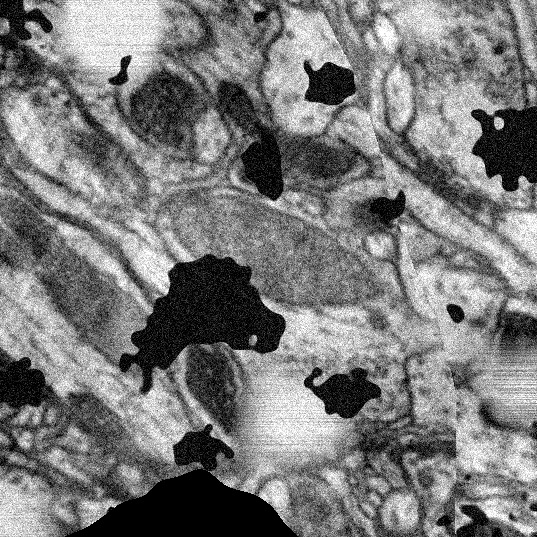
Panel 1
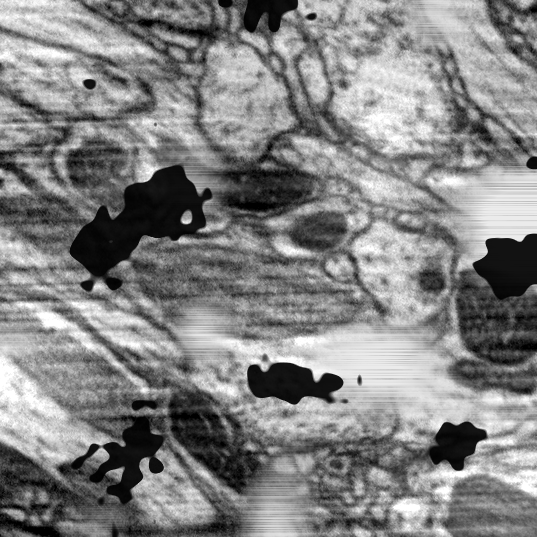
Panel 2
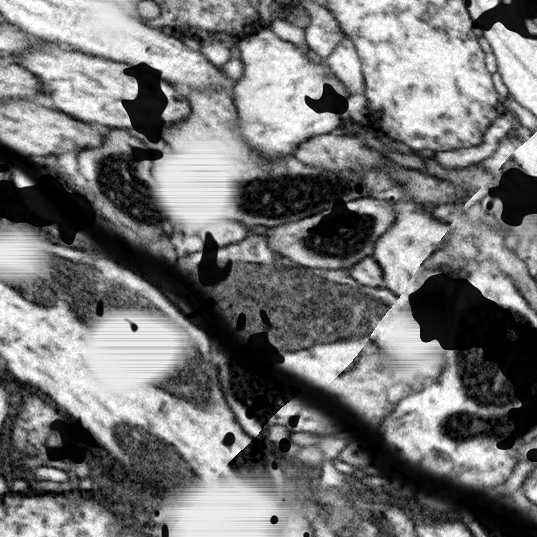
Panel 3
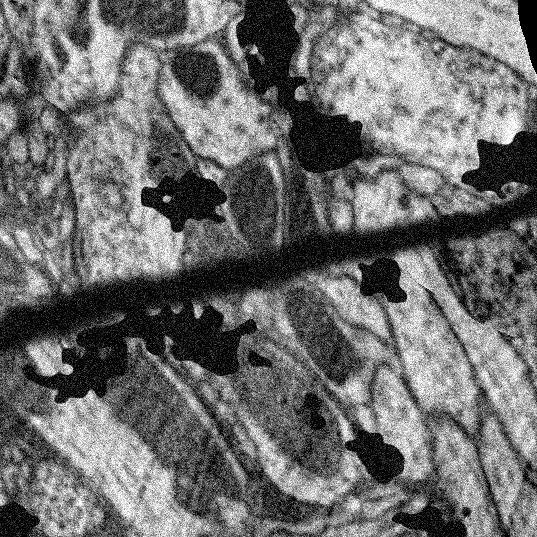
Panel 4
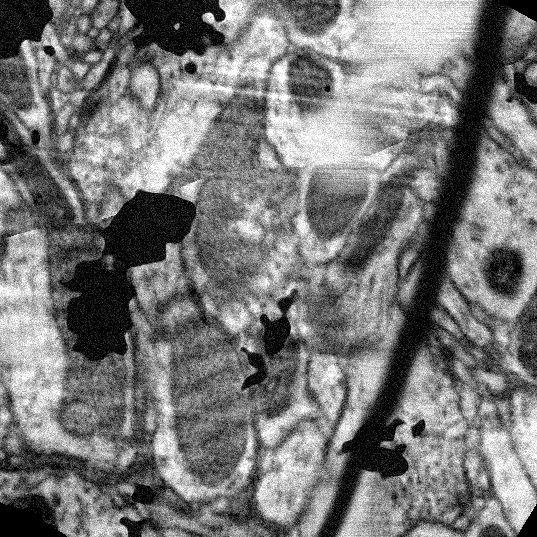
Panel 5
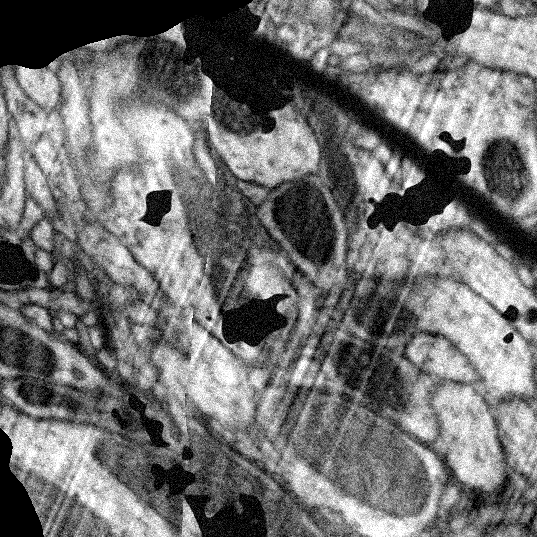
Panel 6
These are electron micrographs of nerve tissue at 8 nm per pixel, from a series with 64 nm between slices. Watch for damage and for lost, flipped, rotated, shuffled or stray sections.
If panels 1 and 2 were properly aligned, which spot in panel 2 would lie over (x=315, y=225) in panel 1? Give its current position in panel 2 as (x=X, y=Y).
(x=270, y=255)

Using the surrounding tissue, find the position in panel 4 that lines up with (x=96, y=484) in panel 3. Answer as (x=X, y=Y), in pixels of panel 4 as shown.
(x=7, y=443)

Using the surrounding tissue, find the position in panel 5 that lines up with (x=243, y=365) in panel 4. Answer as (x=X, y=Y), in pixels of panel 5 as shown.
(x=197, y=359)

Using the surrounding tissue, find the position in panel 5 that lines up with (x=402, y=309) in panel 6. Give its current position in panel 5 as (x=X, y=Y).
(x=341, y=331)

